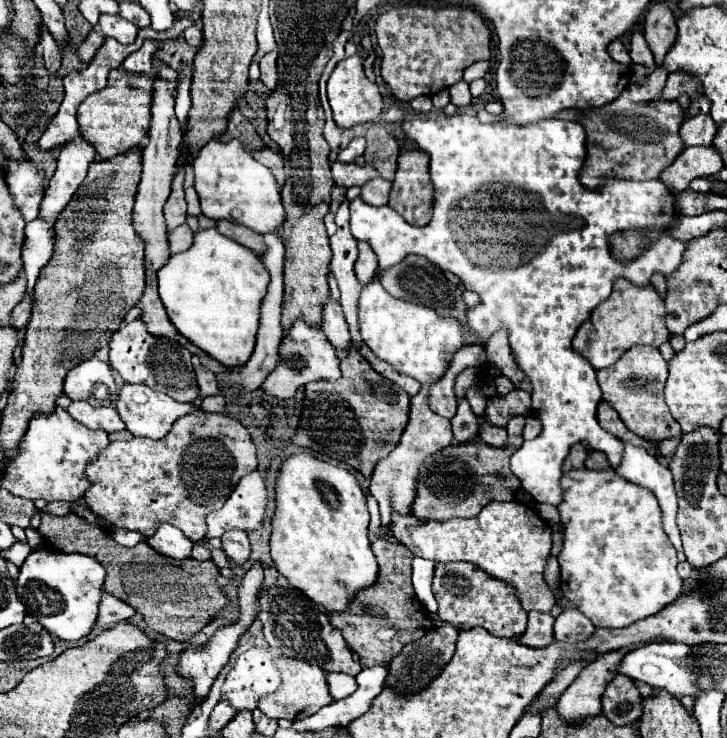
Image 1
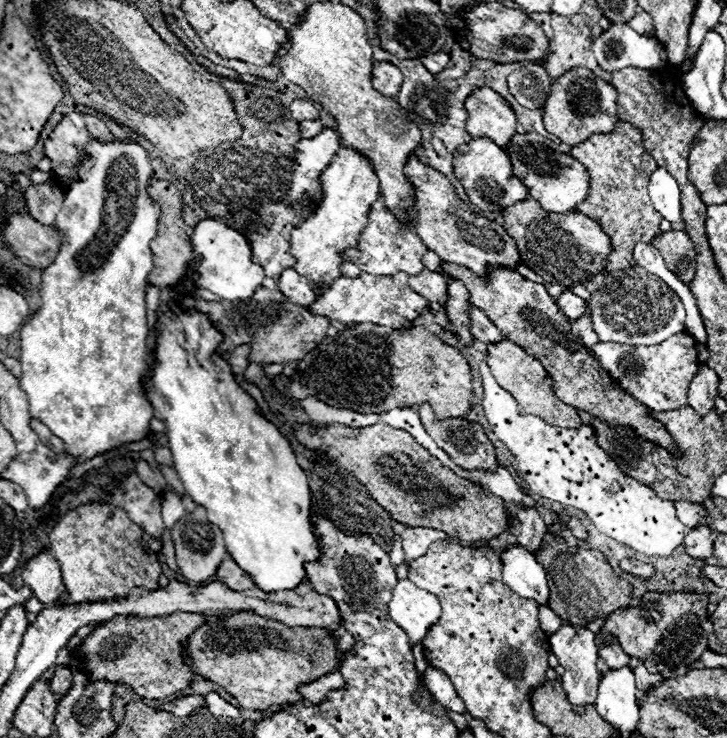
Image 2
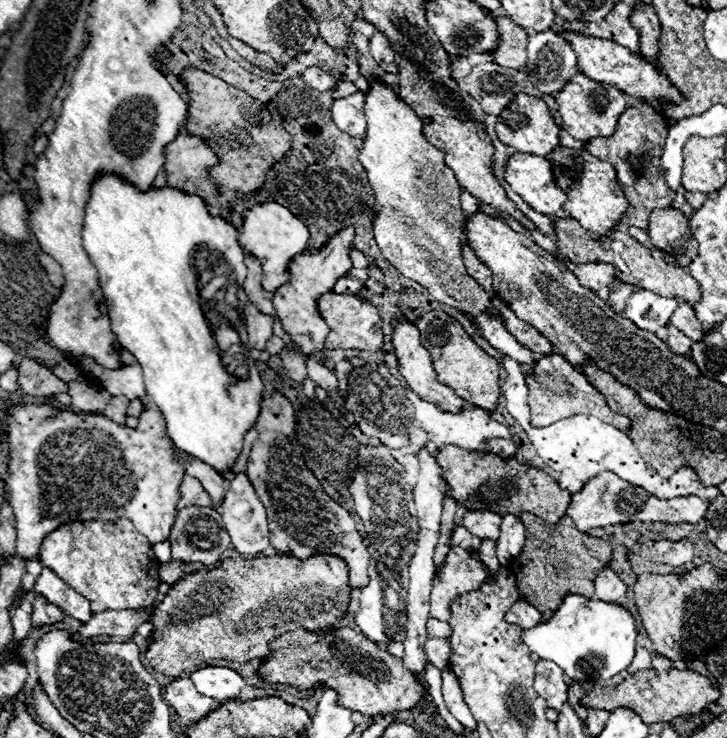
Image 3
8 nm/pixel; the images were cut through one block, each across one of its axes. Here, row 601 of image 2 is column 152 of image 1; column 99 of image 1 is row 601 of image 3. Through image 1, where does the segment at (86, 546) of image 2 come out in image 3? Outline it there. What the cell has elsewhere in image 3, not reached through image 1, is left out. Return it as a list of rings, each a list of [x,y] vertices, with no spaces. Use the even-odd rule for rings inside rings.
[[[88,520],[60,526],[42,540],[40,562],[54,570],[78,594],[88,598],[94,614],[152,606],[158,598],[160,562],[152,552],[152,544],[130,520]]]

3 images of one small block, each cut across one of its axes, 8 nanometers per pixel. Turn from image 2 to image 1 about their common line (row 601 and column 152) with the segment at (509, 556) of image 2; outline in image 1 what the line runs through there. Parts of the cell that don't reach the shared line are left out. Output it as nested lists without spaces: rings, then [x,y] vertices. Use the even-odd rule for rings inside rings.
[[[158,524],[154,536],[146,538],[146,542],[160,554],[170,556],[170,558],[190,558],[192,542],[172,524]]]

